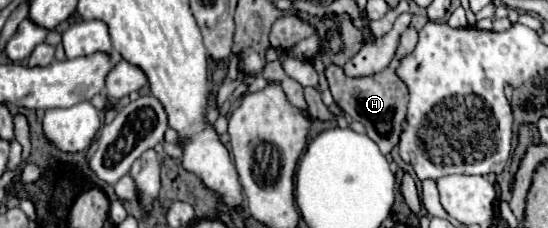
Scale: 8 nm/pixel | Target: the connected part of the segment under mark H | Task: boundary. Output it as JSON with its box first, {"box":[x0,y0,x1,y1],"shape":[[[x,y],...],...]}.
{"box":[326,26,418,156],"shape":[[[410,26],[402,36],[400,36],[400,46],[396,52],[396,58],[392,62],[392,66],[388,66],[384,72],[374,74],[374,76],[364,76],[364,78],[348,78],[344,76],[342,68],[330,64],[326,68],[326,78],[330,84],[330,92],[334,96],[334,102],[344,110],[344,114],[352,120],[358,120],[366,126],[366,134],[372,142],[376,142],[376,146],[380,148],[380,152],[384,156],[388,156],[400,140],[402,134],[402,124],[406,120],[406,104],[408,104],[408,90],[406,84],[402,80],[398,80],[396,68],[400,66],[400,60],[410,54],[414,50],[418,42],[418,32]]]}

